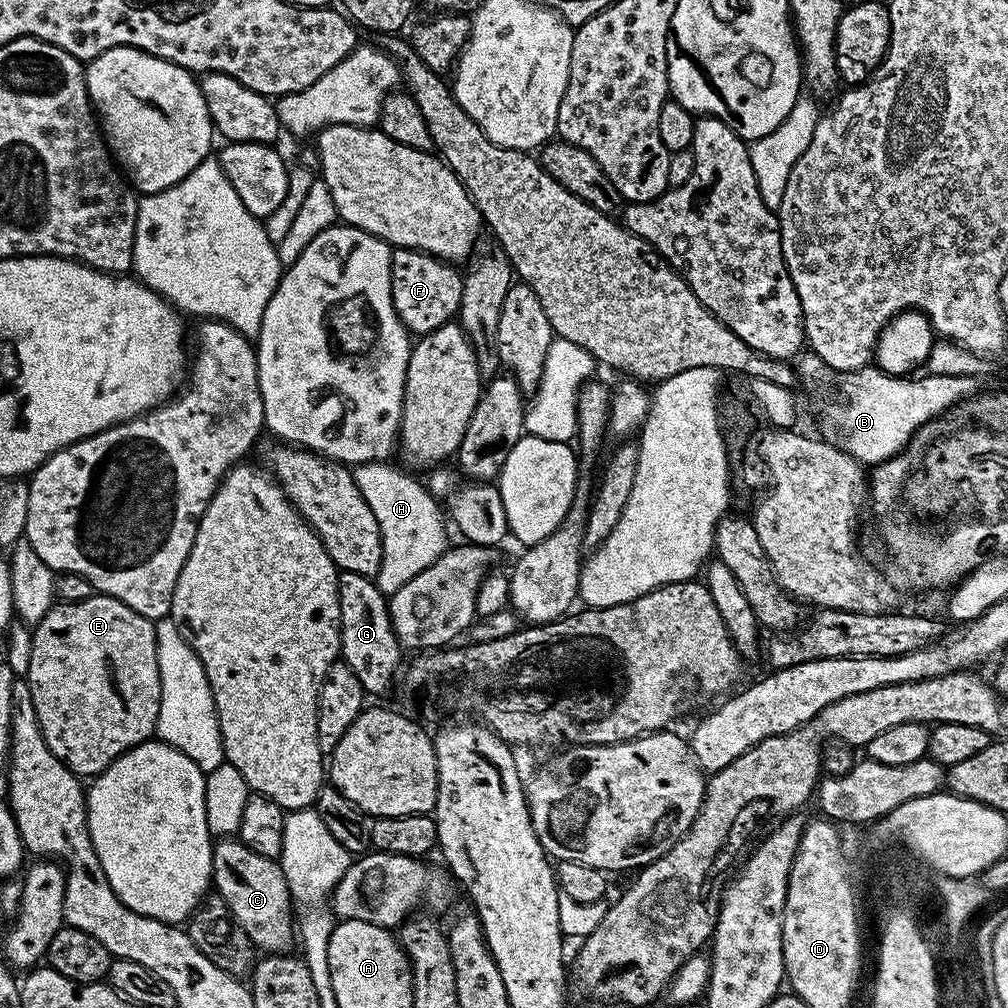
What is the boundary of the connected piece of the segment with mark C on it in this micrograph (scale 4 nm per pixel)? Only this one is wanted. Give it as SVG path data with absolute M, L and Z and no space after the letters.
M224 838L212 849L212 882L214 892L225 900L231 918L264 954L284 954L294 938L292 908L294 901L286 878L276 860L254 854L239 838Z

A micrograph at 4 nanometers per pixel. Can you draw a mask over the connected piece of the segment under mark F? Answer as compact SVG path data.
M396 248L392 253L392 301L398 318L405 328L412 334L432 332L449 323L460 311L460 299L462 298L463 275L451 268L451 263L437 258L427 252L421 252L415 248Z

